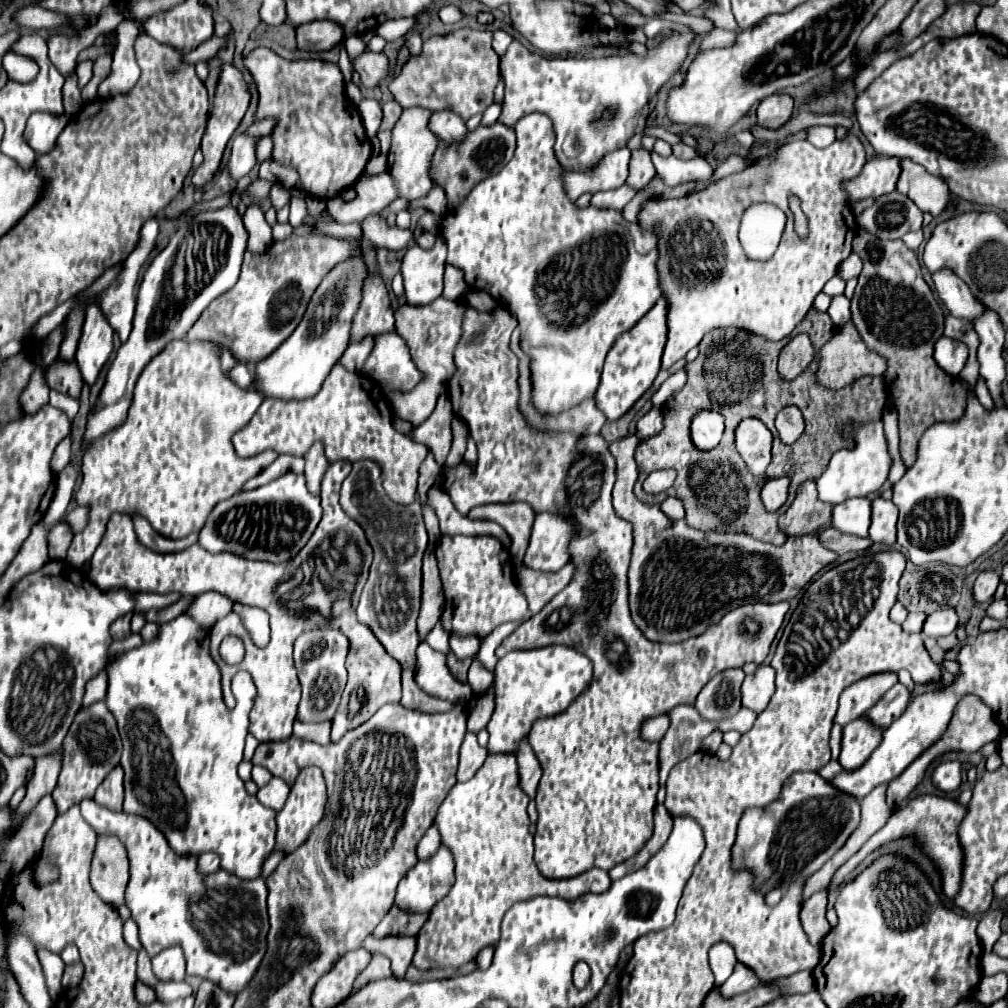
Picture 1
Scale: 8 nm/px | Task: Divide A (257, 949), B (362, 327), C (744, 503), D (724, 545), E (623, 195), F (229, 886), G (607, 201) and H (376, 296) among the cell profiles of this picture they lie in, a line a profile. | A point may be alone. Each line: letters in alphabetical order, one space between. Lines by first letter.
A F
B H
C
D
E G

